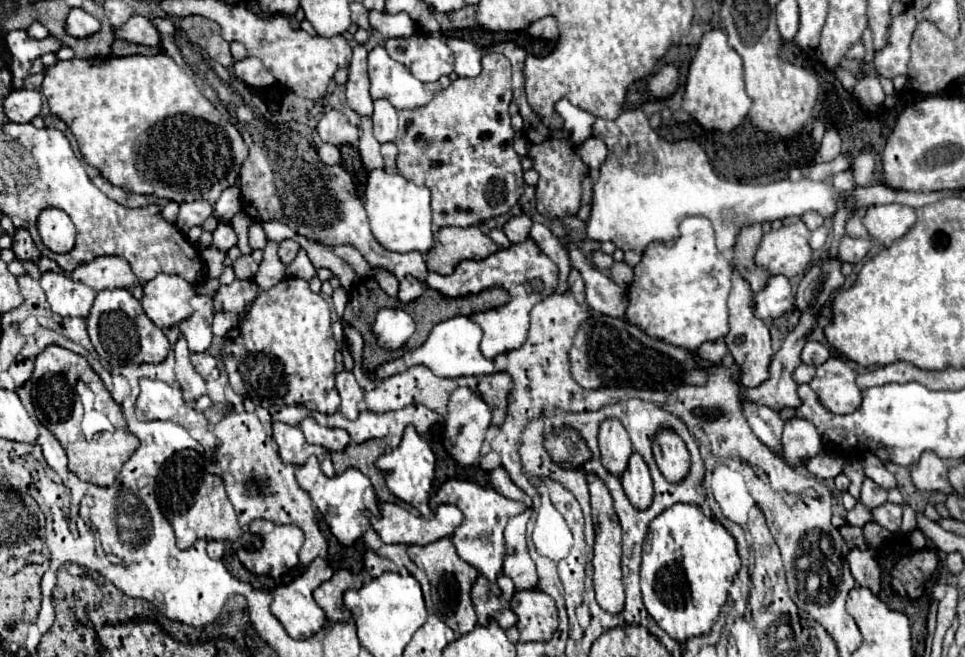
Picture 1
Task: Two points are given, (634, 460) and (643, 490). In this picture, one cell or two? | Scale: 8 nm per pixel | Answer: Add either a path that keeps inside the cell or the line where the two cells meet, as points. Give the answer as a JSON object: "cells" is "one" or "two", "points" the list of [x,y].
{"cells":"one","points":[[643,470]]}

